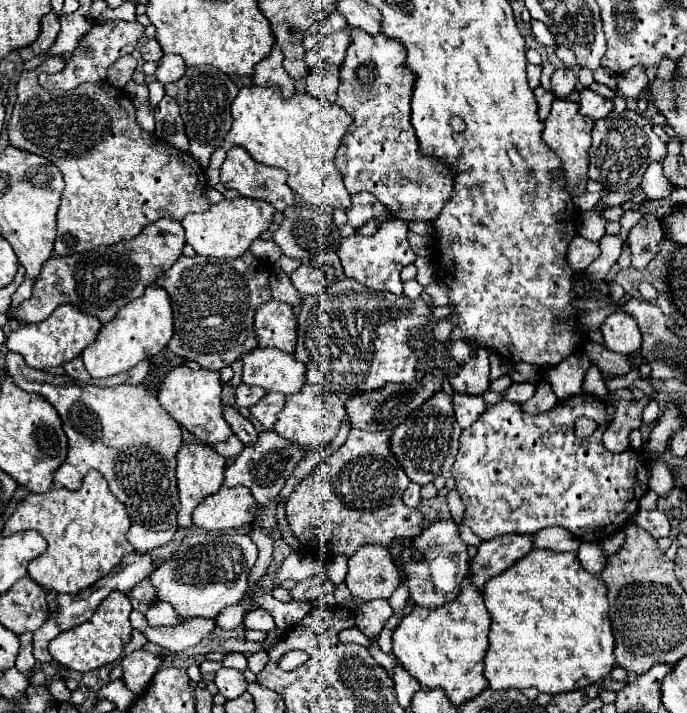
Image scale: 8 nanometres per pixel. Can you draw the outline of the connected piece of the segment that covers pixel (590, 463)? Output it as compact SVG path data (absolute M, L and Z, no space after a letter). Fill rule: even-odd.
M587 393L559 401L551 411L541 415L527 415L517 403L511 401L491 405L487 413L479 417L479 421L463 429L459 453L451 469L453 479L457 481L457 493L465 503L463 523L481 541L489 541L507 533L533 535L539 529L551 525L565 527L579 541L597 543L607 539L611 533L615 533L615 529L621 529L637 513L639 499L649 489L649 469L639 457L639 451L629 449L625 453L611 453L603 447L601 437L607 427L603 401ZM579 417L595 419L599 429L585 439L577 439L575 421Z

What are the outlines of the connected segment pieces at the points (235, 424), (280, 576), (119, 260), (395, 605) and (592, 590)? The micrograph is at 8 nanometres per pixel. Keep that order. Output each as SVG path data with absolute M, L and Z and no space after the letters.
M223 407L223 415L229 421L233 433L239 437L239 441L247 447L247 445L255 445L257 443L257 429L253 427L253 423L249 419L245 419L237 409L233 407Z
M293 553L289 555L281 569L277 571L275 577L275 585L281 585L281 581L285 579L293 579L293 581L303 581L303 579L311 579L311 577L321 577L323 581L327 581L327 569L321 561L317 561L311 555L301 555L301 553Z
M159 219L147 225L137 237L113 245L101 245L87 253L73 253L65 257L51 257L33 285L33 297L23 301L15 319L21 325L39 323L47 319L59 305L73 305L81 313L97 317L103 325L109 323L117 311L129 301L141 297L145 289L155 283L179 257L185 245L185 229L177 219Z
M401 583L399 585L399 589L393 593L393 597L389 599L389 605L391 605L391 609L393 609L393 613L401 613L403 609L405 609L405 605L407 605L407 587Z
M535 549L519 559L501 577L491 579L483 589L485 605L491 613L489 651L485 657L485 677L491 689L527 689L535 687L541 693L565 693L583 689L605 679L615 667L615 637L609 621L607 587L597 573L587 573L573 553L553 553Z

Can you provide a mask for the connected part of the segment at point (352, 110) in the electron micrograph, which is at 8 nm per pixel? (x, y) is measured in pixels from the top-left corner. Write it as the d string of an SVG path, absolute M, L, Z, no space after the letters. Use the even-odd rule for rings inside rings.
M353 29L353 43L347 49L347 55L339 67L341 83L337 89L335 103L355 119L355 125L347 141L343 141L343 145L339 147L335 165L343 177L349 195L361 191L373 193L379 201L383 201L383 205L393 217L399 217L403 221L431 223L439 215L443 201L447 201L447 197L451 195L453 173L441 161L419 155L419 141L411 125L411 93L415 85L415 75L405 67L405 59L407 53L403 45L399 45L399 41L391 41L385 35L371 37L359 29Z

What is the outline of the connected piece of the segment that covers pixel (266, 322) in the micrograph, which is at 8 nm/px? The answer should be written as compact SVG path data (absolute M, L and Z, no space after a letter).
M277 299L259 305L255 313L255 333L259 337L259 347L275 347L285 353L293 353L297 341L293 307Z

